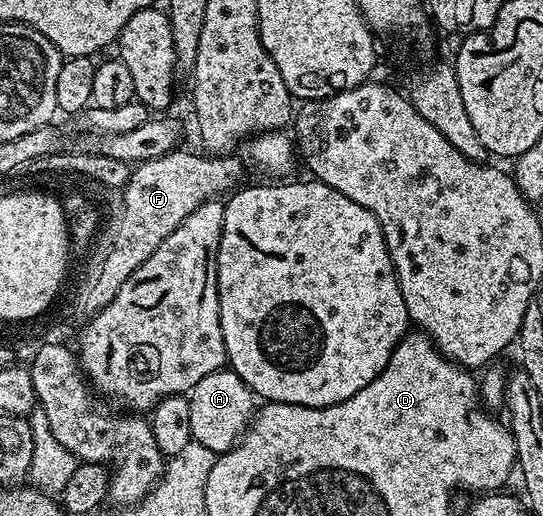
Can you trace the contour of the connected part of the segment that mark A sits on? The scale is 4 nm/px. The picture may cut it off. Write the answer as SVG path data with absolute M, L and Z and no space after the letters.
M228 367L220 368L215 374L207 374L188 393L191 406L191 426L189 434L192 439L198 440L207 450L215 453L223 453L233 447L249 427L255 411L255 394Z

